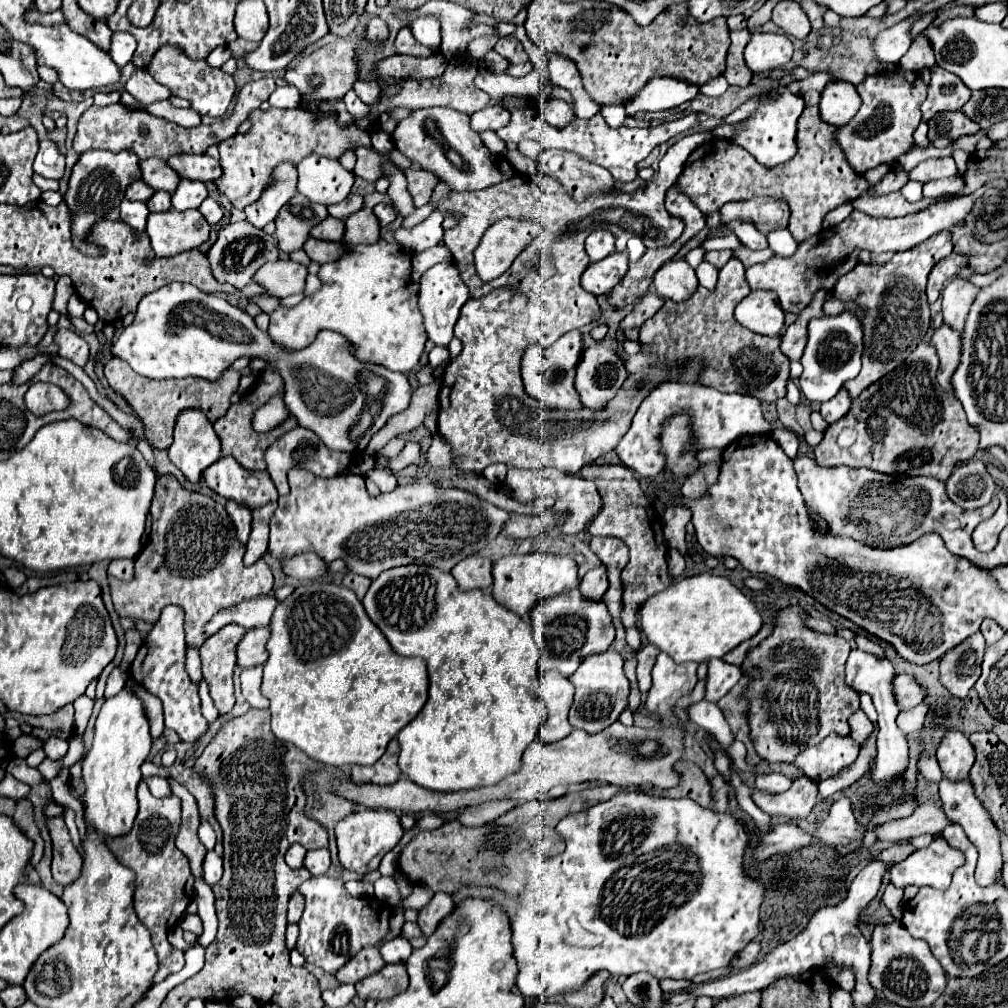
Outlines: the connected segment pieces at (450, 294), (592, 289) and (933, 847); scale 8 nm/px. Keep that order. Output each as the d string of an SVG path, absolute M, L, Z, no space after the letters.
M439 263L435 267L431 267L423 279L421 279L421 299L419 299L419 307L423 311L425 317L425 327L429 333L429 339L439 345L439 347L447 347L449 341L453 339L453 327L459 319L459 311L465 305L465 301L469 299L469 291L465 287L465 283L459 277L459 271L453 267L453 263Z
M615 251L597 263L589 263L585 273L581 275L581 287L591 295L607 295L617 283L621 283L623 275L629 267L627 251Z
M935 837L929 847L911 853L905 861L891 867L889 875L891 883L901 889L905 889L907 885L947 889L951 885L953 871L963 863L965 855L961 851L947 847L941 837Z

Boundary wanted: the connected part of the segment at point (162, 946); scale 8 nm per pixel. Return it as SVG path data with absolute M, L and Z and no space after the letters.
M143 781L139 783L137 795L139 795L139 815L135 819L131 833L119 839L109 839L107 845L111 845L115 857L123 865L131 867L137 873L135 911L137 911L137 917L151 931L151 939L159 957L159 971L153 977L153 985L157 985L167 975L181 971L185 965L183 951L177 951L167 941L167 931L183 919L189 901L193 899L191 897L193 875L191 875L187 857L183 857L183 853L175 847L175 835L181 823L181 799L175 795L157 799L149 793L149 787Z

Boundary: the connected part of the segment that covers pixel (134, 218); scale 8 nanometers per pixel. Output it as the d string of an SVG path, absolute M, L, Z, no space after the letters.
M123 199L119 209L121 209L121 221L123 223L133 227L135 231L145 231L145 223L147 223L147 215L149 215L149 209L145 203Z

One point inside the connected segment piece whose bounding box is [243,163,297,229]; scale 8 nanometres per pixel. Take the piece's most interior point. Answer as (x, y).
(261, 212)

